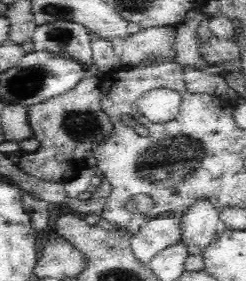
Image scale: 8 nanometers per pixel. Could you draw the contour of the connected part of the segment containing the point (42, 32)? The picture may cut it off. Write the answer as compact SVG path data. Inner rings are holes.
M55 19L35 27L32 37L35 51L67 51L92 66L93 58L90 45L90 28L73 19Z

